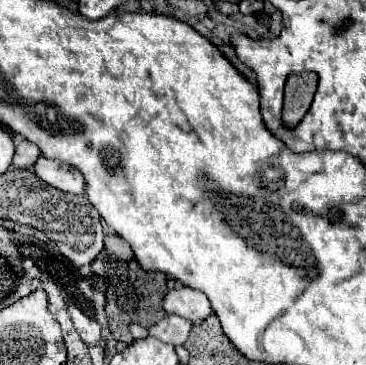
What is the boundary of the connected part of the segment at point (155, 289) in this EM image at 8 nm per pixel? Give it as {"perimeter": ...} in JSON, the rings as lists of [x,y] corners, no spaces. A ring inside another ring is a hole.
{"perimeter":[[[107,235],[103,251],[93,259],[91,271],[95,275],[103,275],[107,281],[107,317],[109,317],[109,329],[115,339],[123,343],[131,343],[133,337],[129,333],[131,323],[141,323],[141,311],[147,317],[147,299],[149,297],[149,327],[155,325],[159,319],[163,319],[163,295],[167,293],[167,275],[161,273],[161,285],[159,285],[159,273],[147,273],[139,267],[139,263],[133,257],[131,247],[127,241],[123,241],[119,235]]]}

